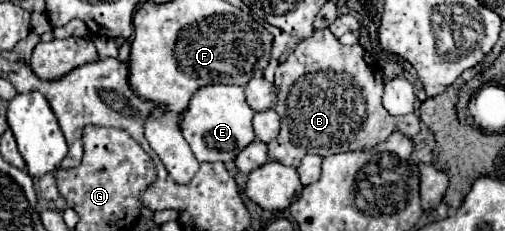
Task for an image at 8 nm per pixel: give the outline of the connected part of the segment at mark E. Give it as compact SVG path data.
M211 84L207 88L199 88L187 106L187 114L181 122L181 132L187 144L191 146L195 158L199 162L227 162L235 160L235 156L255 142L253 120L255 112L245 100L243 86L225 86L225 84Z

